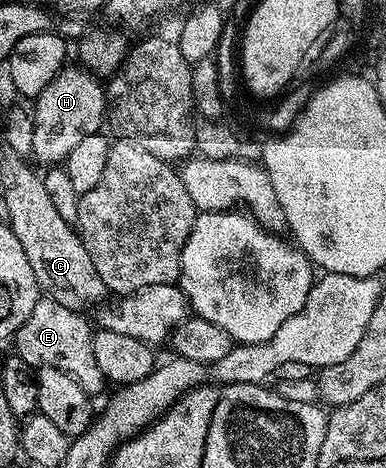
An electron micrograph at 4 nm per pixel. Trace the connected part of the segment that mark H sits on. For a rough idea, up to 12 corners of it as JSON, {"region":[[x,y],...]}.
{"region":[[70,63],[33,102],[33,160],[65,162],[103,128],[103,82]]}

